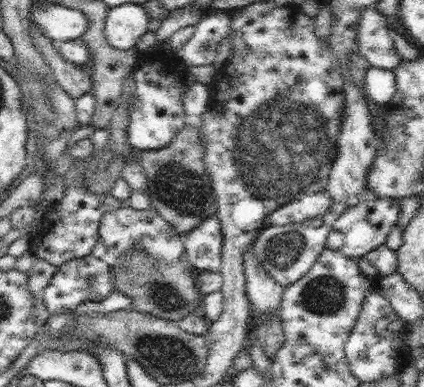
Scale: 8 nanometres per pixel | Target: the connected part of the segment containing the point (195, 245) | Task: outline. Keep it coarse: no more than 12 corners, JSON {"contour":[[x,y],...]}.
{"contour":[[212,215],[187,233],[185,256],[219,272],[221,222]]}

